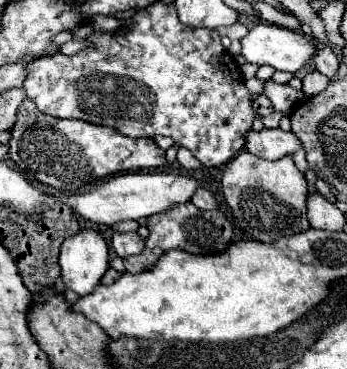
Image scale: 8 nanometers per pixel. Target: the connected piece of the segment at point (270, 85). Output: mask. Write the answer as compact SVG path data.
M273 81L265 83L265 95L271 99L273 109L283 113L283 115L291 115L297 109L299 101L307 99L303 91L297 91L289 85L279 85L279 83L273 83Z

